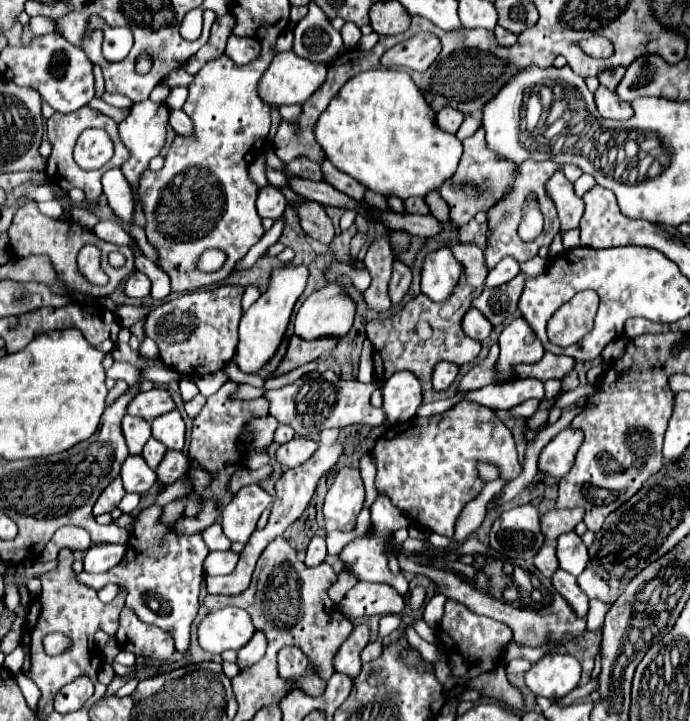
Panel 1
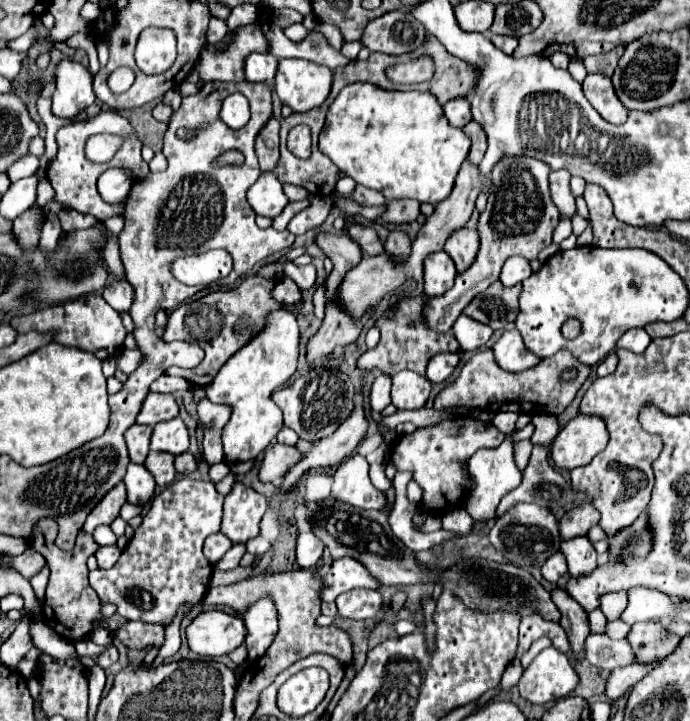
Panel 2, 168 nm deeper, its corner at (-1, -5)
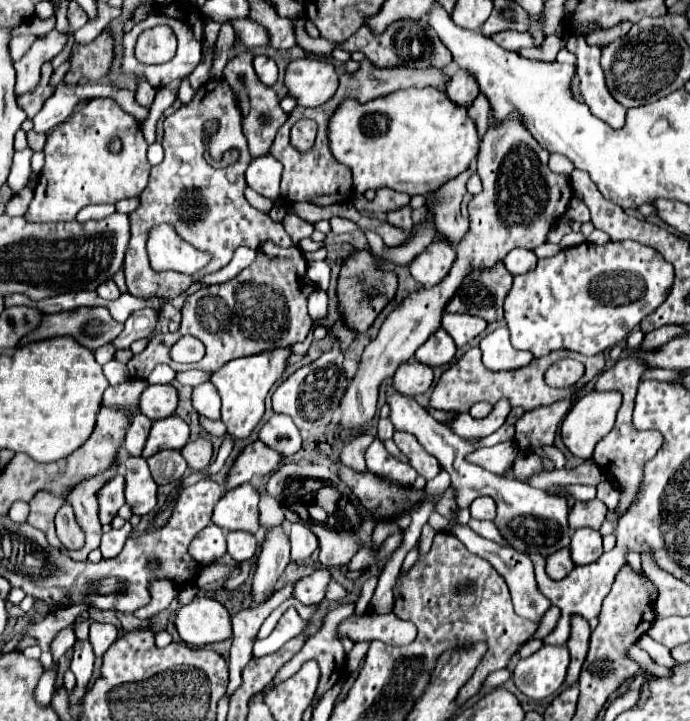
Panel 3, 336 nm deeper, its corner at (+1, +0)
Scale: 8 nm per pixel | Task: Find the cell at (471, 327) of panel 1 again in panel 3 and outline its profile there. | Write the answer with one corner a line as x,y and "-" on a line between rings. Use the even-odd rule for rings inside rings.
446,313
442,319
442,329
448,331
448,335
454,339
456,347
464,347
474,337
478,337
486,329
486,321
472,315
462,313

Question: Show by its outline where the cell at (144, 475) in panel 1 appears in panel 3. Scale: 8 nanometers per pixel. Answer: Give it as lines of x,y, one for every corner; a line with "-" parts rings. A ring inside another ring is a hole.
128,457
126,465
126,503
132,515
148,515
156,507
156,481
150,475
146,459

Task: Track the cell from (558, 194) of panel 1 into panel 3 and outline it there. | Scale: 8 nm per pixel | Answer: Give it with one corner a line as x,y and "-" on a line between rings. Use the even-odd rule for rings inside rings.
550,155
548,167
550,167
550,171
554,171
558,175
564,175
564,177
570,177
570,173
574,171
574,165
564,155

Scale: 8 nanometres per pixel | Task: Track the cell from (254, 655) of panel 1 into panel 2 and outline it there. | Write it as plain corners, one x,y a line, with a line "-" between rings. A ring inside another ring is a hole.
262,596
242,614
242,618
246,624
248,662
254,662
260,656
264,656
264,652
268,650
278,632
278,616
274,600
270,596

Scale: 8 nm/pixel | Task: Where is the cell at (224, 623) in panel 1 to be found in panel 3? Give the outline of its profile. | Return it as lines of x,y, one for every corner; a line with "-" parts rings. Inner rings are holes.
198,597
178,609
176,629
184,643
204,647
232,637
232,619
224,605
214,599

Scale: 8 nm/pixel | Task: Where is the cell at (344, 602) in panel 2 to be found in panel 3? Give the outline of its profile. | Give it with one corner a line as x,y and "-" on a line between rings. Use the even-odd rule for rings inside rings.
332,581
330,587
328,587
328,591
326,591
326,599
328,601
342,601
342,599
346,599
346,595
348,595
346,587
340,585
340,583
336,583
336,581

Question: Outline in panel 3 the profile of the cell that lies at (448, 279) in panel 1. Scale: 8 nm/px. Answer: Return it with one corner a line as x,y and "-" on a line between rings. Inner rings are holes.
436,239
434,243
430,243
430,247
426,247
426,251
422,251
418,259
414,259
408,269
418,283
422,283
424,287
434,287
448,275
454,259
454,247
450,247
442,239

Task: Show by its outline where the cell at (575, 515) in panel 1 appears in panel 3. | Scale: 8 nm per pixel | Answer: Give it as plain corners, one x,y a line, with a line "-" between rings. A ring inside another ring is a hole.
592,499
586,503
574,503
568,515
570,529
580,529
580,527
590,527
590,529
600,529
600,525
606,519
608,507
600,499

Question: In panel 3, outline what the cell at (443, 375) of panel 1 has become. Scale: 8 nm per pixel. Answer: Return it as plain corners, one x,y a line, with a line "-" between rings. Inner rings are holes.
436,331
418,351
416,351
416,359
424,365
430,367
442,367
446,363
450,363
456,355
456,345
454,339
444,331

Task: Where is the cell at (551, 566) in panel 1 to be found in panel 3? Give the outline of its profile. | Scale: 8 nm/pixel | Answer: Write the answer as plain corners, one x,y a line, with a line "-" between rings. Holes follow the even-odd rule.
570,549
556,551
546,559
546,573
550,579
564,579
574,569
574,563
570,559

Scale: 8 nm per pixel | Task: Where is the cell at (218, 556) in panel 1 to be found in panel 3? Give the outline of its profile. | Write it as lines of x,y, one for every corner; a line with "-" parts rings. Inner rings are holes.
232,531
232,533
228,533
226,541
228,541
228,553
230,553
238,563
242,563
244,559
254,557
254,553
256,553
256,539
254,539
254,535
250,535
250,533

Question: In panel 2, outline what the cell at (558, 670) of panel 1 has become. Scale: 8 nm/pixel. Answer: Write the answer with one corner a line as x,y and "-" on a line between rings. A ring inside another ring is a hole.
546,648
524,670
518,690
532,704
546,704
570,694
576,684
578,674
568,662
568,656
556,648

